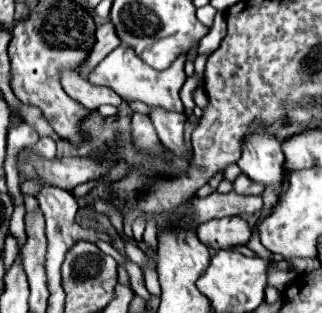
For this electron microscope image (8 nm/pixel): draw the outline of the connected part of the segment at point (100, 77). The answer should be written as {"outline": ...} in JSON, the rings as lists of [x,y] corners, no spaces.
{"outline":[[[120,44],[116,50],[112,50],[88,76],[90,84],[98,84],[98,86],[108,86],[112,88],[118,96],[122,96],[126,102],[130,100],[140,100],[148,106],[154,108],[164,108],[170,112],[184,112],[182,100],[180,100],[180,88],[186,82],[186,72],[184,72],[184,62],[186,62],[186,54],[178,56],[178,60],[174,60],[174,64],[166,70],[154,70],[148,64],[144,64],[134,48]]]}

